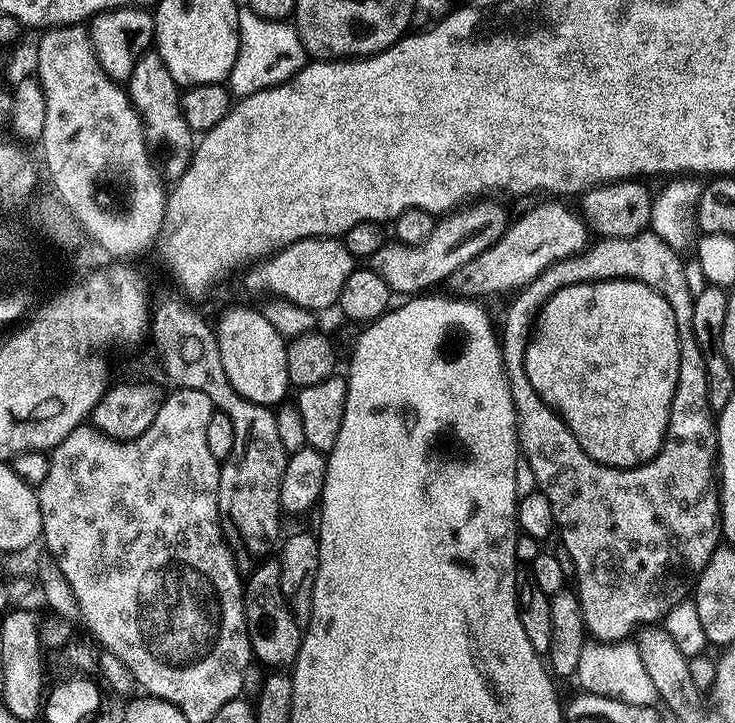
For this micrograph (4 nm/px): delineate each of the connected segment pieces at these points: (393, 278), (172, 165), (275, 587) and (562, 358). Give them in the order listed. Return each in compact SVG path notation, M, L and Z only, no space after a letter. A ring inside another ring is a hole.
M484 198L479 202L469 203L437 219L436 228L424 244L385 242L374 257L376 271L396 294L420 294L425 290L435 289L432 287L439 280L440 283L447 281L448 276L454 274L458 266L462 266L462 262L470 262L470 258L482 254L482 250L489 248L508 228L510 215L508 216L502 205L495 204L492 200L494 199Z
M149 50L138 58L130 78L126 81L126 91L144 123L144 139L155 151L157 148L164 152L163 175L172 182L179 180L188 169L188 163L192 161L194 133L188 128L181 112L181 85L170 78L170 70L166 70L166 62L162 62L159 52Z
M264 558L247 573L244 586L244 617L248 641L257 661L269 664L269 669L284 670L296 663L302 630L282 594L282 570L276 558ZM249 575L249 576L248 576ZM285 667L285 668L284 668Z
M637 280L576 283L556 291L540 309L524 355L535 392L554 409L590 458L612 468L636 468L652 460L664 444L679 361L680 335L673 307L660 292Z

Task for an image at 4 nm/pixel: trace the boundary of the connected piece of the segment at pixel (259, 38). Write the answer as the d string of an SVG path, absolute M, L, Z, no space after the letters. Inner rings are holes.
M244 6L240 8L238 28L238 58L235 59L231 74L226 81L235 97L243 98L273 88L274 85L283 84L307 63L307 52L291 23L263 19L251 8Z

